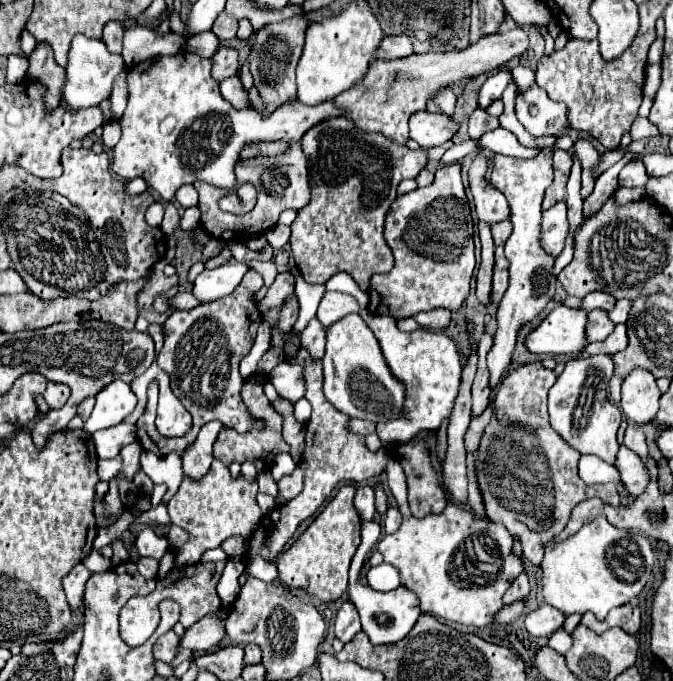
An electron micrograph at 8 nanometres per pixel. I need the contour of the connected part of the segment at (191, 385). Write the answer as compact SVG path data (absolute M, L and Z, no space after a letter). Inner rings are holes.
M249 270L233 294L201 304L193 310L175 310L165 320L163 324L165 344L157 354L157 364L163 372L169 374L173 392L177 392L183 406L193 416L193 428L183 438L173 440L163 438L153 424L157 400L149 396L145 414L137 422L137 440L143 446L143 450L153 452L157 456L167 456L171 452L183 454L187 446L195 442L199 428L211 420L219 420L225 428L231 426L241 434L255 428L255 420L249 416L241 400L241 382L245 380L239 374L239 362L243 356L249 354L255 340L255 328L261 322L257 304L251 300L251 294L257 292L261 286L263 278L255 270Z

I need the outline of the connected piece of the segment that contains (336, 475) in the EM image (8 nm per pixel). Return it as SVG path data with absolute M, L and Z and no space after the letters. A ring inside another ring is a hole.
M299 350L297 358L293 358L291 362L297 362L303 366L305 372L305 384L307 384L307 394L305 398L311 402L313 412L311 412L311 420L305 424L307 436L305 436L305 452L303 458L299 462L301 470L305 470L305 486L301 490L301 494L297 498L293 498L291 502L287 502L285 506L275 508L271 514L267 514L261 522L261 526L255 530L255 534L249 540L249 556L259 554L261 558L265 558L267 562L273 562L279 552L283 550L285 542L293 536L293 532L297 530L297 526L307 520L309 516L315 514L315 510L329 498L331 490L339 484L339 482L351 482L351 484L359 484L363 480L369 480L377 474L381 474L385 470L385 464L391 460L391 454L387 450L381 452L369 452L363 444L361 436L355 436L351 432L347 432L347 420L349 416L335 410L335 406L331 406L323 394L323 366L321 360L311 360L307 350Z

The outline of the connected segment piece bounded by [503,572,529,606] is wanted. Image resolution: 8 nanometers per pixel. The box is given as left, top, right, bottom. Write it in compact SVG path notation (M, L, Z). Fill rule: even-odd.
M523 572L523 574L519 574L519 578L511 584L511 588L505 592L503 604L509 606L509 604L513 604L513 602L517 602L517 600L525 600L527 594L529 594L529 580L527 580L527 574Z

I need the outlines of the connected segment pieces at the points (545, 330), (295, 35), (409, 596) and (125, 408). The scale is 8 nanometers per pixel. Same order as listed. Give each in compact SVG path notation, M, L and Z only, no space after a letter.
M557 306L527 334L525 348L533 354L579 354L585 350L587 314L579 308Z
M295 14L283 22L277 24L265 24L257 36L255 42L251 44L251 58L249 58L249 72L253 76L253 86L257 88L261 100L263 100L263 110L261 116L267 118L273 114L279 106L291 102L297 98L295 90L295 68L303 50L303 38L309 22L305 14Z
M375 520L363 522L363 542L357 548L349 569L349 599L359 612L361 628L369 636L371 644L393 644L393 642L403 640L409 634L409 630L415 626L417 618L421 616L421 610L419 610L419 598L405 586L399 586L397 590L391 590L391 592L375 592L367 584L360 583L361 567L364 565L369 550L379 540L379 536L381 536L379 522Z
M121 380L111 382L107 388L103 388L97 394L95 408L83 426L85 432L93 434L101 428L109 428L109 426L123 422L127 418L127 414L133 412L135 404L137 404L137 398L135 398L133 390L129 388L129 384L125 384Z

